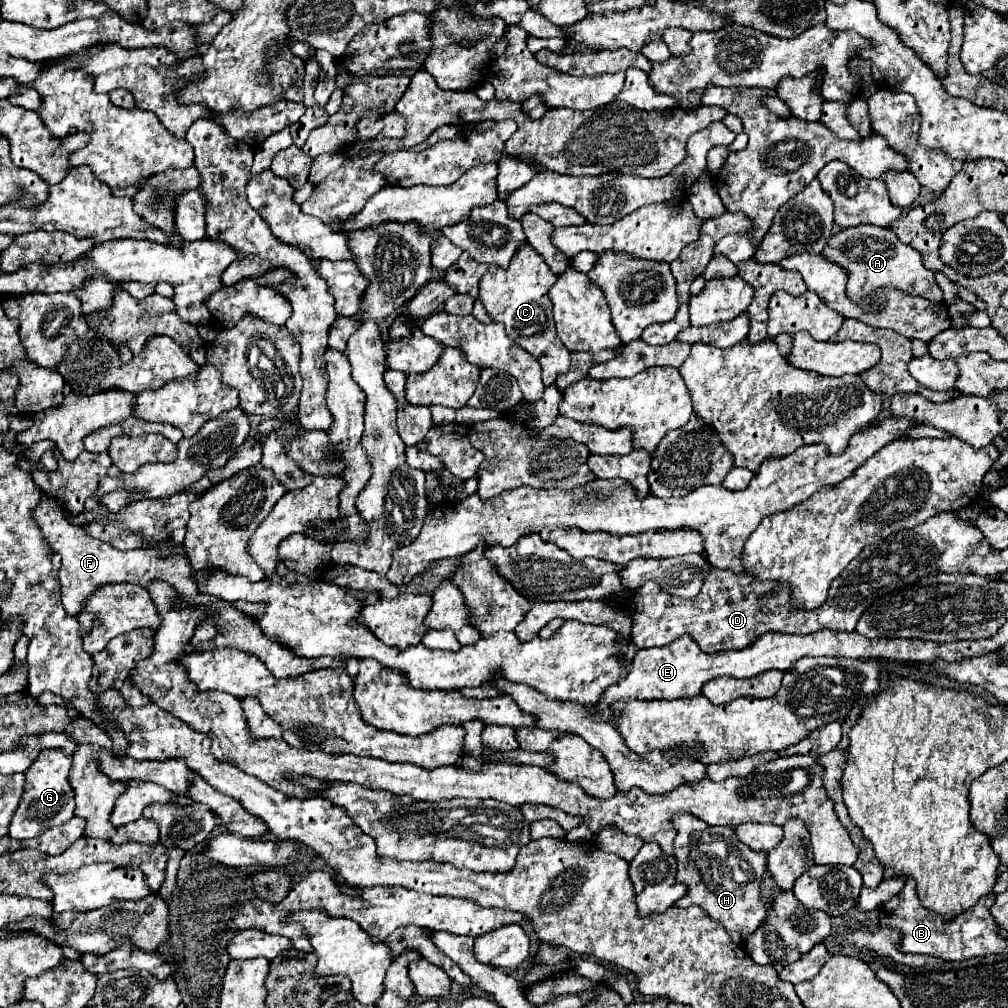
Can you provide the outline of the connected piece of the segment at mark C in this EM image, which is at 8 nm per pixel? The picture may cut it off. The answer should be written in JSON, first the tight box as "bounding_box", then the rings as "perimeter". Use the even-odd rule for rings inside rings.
{"bounding_box":[478,242,570,386],"perimeter":[[[526,242],[512,256],[508,268],[490,266],[478,284],[478,298],[492,316],[492,320],[504,324],[508,336],[526,352],[532,352],[532,356],[536,356],[536,360],[540,362],[544,386],[552,386],[556,376],[566,372],[566,368],[570,366],[570,352],[566,350],[562,340],[558,340],[552,318],[552,302],[548,298],[548,290],[554,286],[556,280],[558,276]]]}

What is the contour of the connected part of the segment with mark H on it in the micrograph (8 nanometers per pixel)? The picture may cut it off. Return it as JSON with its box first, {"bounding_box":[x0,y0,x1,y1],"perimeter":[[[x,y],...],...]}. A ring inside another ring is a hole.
{"bounding_box":[674,814,768,942],"perimeter":[[[690,814],[676,816],[676,818],[674,818],[674,824],[676,824],[676,830],[678,830],[678,834],[676,834],[676,842],[674,842],[674,856],[676,856],[676,862],[678,862],[676,880],[678,880],[678,882],[682,882],[682,884],[688,888],[686,896],[682,896],[682,898],[676,902],[676,906],[678,906],[678,908],[700,906],[700,908],[702,908],[702,910],[704,910],[712,920],[716,920],[718,924],[722,924],[722,926],[726,928],[726,932],[730,934],[730,938],[732,938],[734,942],[744,942],[744,940],[746,940],[746,936],[750,936],[750,932],[754,932],[754,928],[758,928],[758,924],[764,920],[764,916],[766,916],[766,912],[768,912],[768,906],[766,906],[766,904],[764,904],[764,900],[760,898],[760,882],[762,882],[762,874],[764,874],[764,870],[766,870],[766,854],[762,854],[762,852],[754,852],[754,850],[750,850],[748,846],[744,846],[744,844],[736,838],[736,834],[734,834],[734,830],[732,830],[732,828],[710,826],[710,824],[706,824],[706,822],[702,822],[702,820],[698,820],[698,818],[690,816]],[[710,832],[724,832],[724,840],[718,840],[718,842],[722,842],[722,848],[718,848],[718,850],[716,850],[716,854],[714,854],[714,842],[710,844]]]}

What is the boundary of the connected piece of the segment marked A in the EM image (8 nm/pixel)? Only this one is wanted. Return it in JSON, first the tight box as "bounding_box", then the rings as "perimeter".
{"bounding_box":[822,226,944,302],"perimeter":[[[878,226],[844,228],[828,240],[826,248],[822,250],[822,256],[848,272],[846,296],[850,296],[850,300],[854,302],[860,302],[862,298],[874,294],[878,288],[896,288],[904,294],[918,294],[930,302],[944,302],[942,290],[934,282],[932,272],[924,268],[920,254],[914,248],[902,244],[898,236],[894,236],[894,232],[890,232],[888,228]]]}

